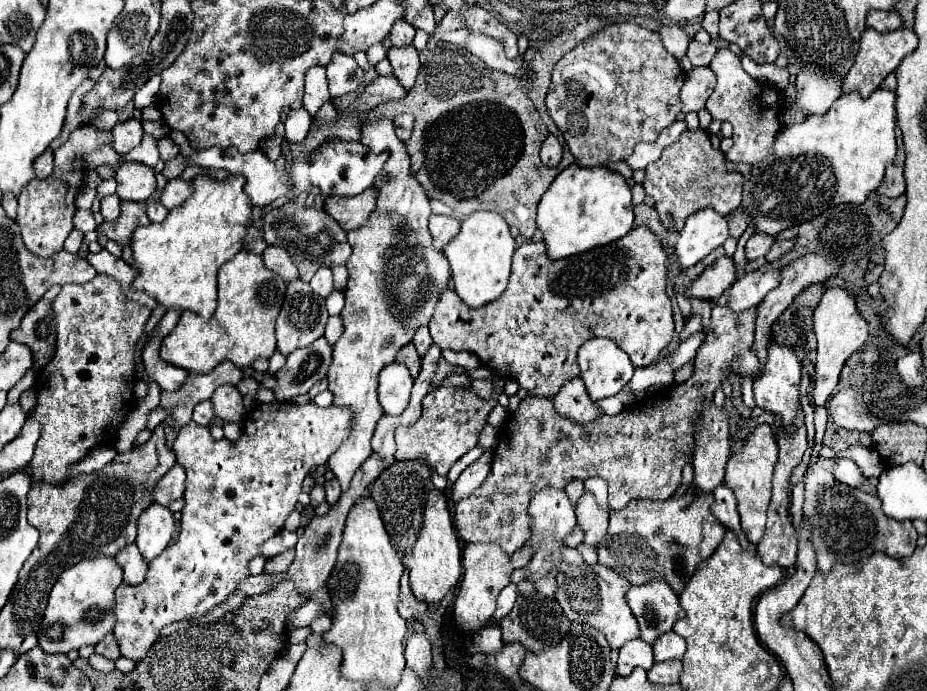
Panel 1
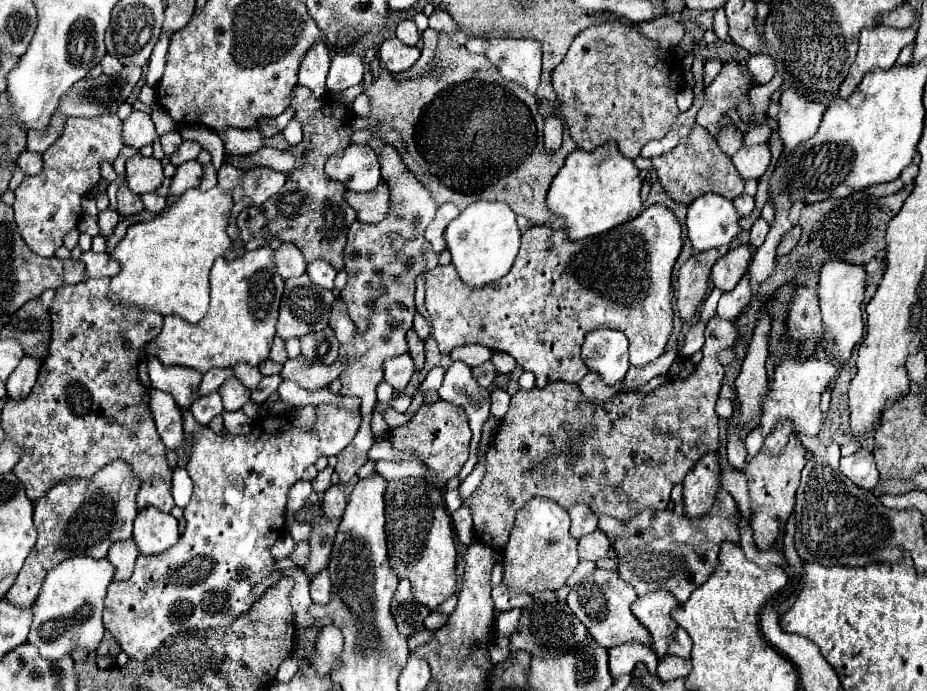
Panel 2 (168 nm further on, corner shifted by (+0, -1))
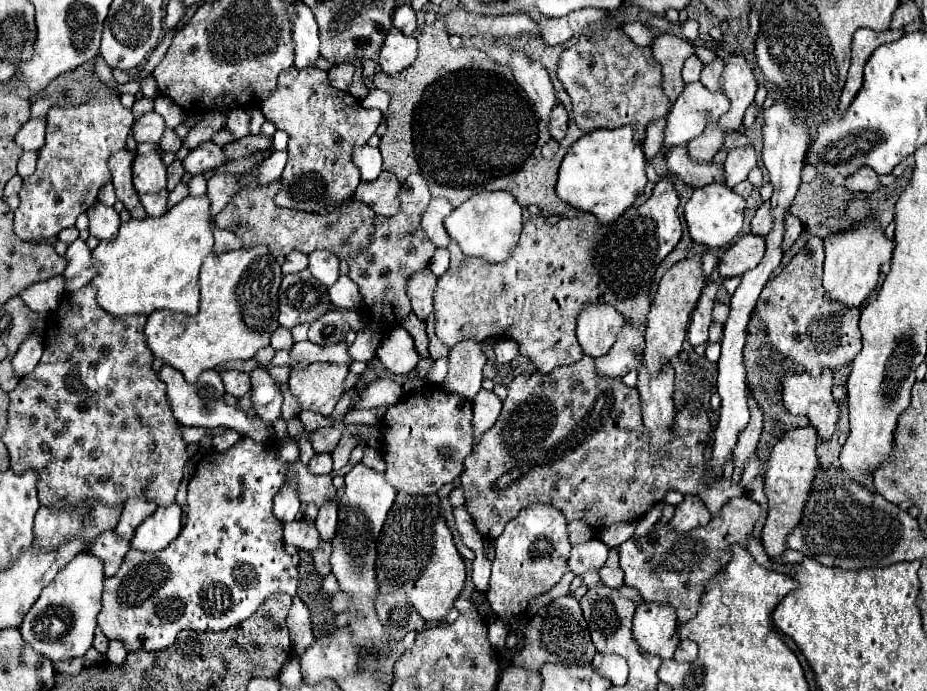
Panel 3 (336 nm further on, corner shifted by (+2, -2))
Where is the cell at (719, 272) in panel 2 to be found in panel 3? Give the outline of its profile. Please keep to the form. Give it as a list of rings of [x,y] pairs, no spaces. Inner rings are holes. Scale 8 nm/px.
[[[747,234],[739,238],[719,260],[719,276],[733,278],[743,276],[747,270],[755,268],[765,254],[765,238]]]

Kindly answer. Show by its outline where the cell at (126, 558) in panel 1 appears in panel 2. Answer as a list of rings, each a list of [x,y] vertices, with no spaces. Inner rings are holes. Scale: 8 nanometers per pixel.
[[[129,539],[129,541],[117,541],[117,543],[111,545],[111,549],[107,553],[107,559],[115,565],[115,577],[113,577],[113,581],[125,581],[125,579],[129,579],[129,575],[133,573],[137,555],[139,555],[139,551],[137,551],[133,539]]]

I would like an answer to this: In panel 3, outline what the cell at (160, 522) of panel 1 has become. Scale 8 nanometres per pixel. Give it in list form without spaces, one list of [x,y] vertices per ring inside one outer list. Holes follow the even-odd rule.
[[[177,504],[157,508],[155,514],[145,518],[137,526],[131,538],[131,546],[143,552],[157,552],[169,546],[179,532],[181,532],[181,508]]]

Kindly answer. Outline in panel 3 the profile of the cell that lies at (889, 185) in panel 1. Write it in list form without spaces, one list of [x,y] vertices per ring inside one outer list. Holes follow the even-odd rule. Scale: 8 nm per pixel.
[[[861,168],[855,176],[849,176],[843,182],[851,192],[875,192],[881,188],[879,174],[871,168]]]

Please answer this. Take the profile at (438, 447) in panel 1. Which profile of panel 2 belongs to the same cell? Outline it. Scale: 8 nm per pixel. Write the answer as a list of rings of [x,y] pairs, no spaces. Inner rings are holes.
[[[439,399],[431,405],[423,403],[419,411],[405,425],[391,429],[387,437],[395,451],[415,453],[427,465],[431,477],[439,481],[439,487],[443,487],[449,479],[457,477],[457,473],[467,461],[471,429],[469,429],[469,419],[465,411],[461,411],[461,407],[453,407],[451,403]]]

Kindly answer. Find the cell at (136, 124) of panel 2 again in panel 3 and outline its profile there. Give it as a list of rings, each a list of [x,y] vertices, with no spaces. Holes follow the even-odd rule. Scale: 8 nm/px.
[[[149,112],[149,114],[143,114],[141,118],[135,120],[133,138],[137,140],[137,144],[141,144],[141,142],[159,142],[163,130],[165,130],[163,118],[157,112]]]

